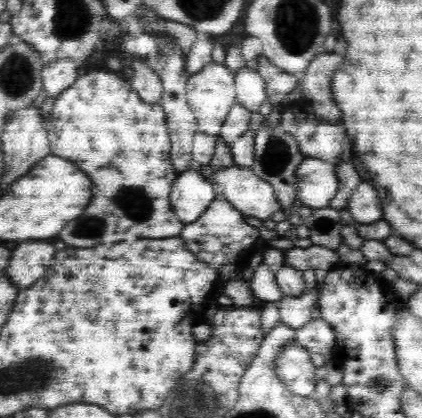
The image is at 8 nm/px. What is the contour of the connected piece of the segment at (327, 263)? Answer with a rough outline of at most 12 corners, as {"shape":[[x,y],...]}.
{"shape":[[315,244],[285,251],[297,270],[332,270],[342,263],[336,251]]}

